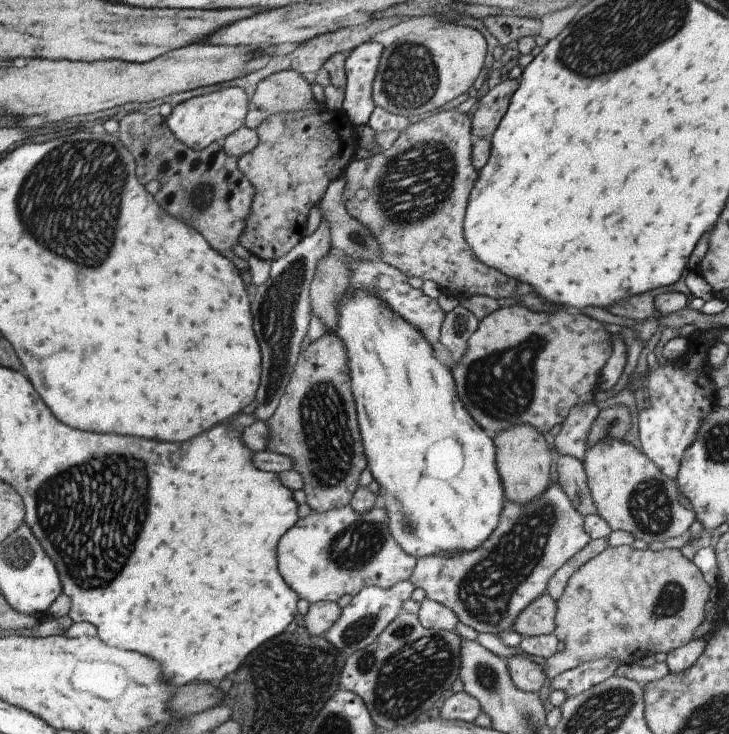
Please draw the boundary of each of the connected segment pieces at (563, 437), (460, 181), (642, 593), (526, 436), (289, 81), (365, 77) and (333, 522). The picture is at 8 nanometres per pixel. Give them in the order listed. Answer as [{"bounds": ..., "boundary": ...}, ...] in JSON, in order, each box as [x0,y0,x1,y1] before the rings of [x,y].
[{"bounds":[555,402,600,460],"boundary":[[[595,402],[580,403],[572,408],[555,434],[555,447],[560,455],[573,456],[582,460],[586,449],[587,435],[600,411]]]},{"bounds":[343,109,520,302],"boundary":[[[456,109],[436,112],[408,125],[388,150],[350,162],[346,169],[343,203],[347,211],[379,240],[382,262],[397,268],[407,277],[433,280],[443,293],[462,300],[482,294],[496,300],[507,298],[512,302],[510,296],[516,296],[516,286],[520,282],[480,261],[464,234],[462,222],[468,204],[466,200],[470,198],[479,177],[471,163],[471,138],[471,119]]]},{"bounds":[548,546,709,678],"boundary":[[[628,546],[609,547],[586,561],[569,578],[563,595],[557,600],[554,634],[564,644],[564,651],[548,659],[548,678],[595,660],[616,660],[634,664],[648,654],[670,652],[686,644],[704,620],[704,605],[709,586],[699,568],[680,549],[660,551]]]},{"bounds":[492,424,552,503],"boundary":[[[519,424],[499,432],[492,440],[496,447],[496,466],[505,498],[525,503],[541,495],[549,485],[552,466],[552,452],[544,435],[529,424]]]},{"bounds":[250,71,326,115],"boundary":[[[280,71],[261,80],[250,99],[257,109],[270,115],[326,110],[325,103],[319,103],[314,99],[310,86],[301,74]]]},{"bounds":[342,41,383,126],"boundary":[[[366,41],[353,48],[345,58],[347,85],[342,110],[348,120],[356,126],[367,124],[376,105],[371,90],[383,48],[381,43]]]},{"bounds":[278,502,417,603],"boundary":[[[380,502],[361,513],[349,504],[328,512],[312,512],[299,518],[278,544],[282,578],[299,598],[310,603],[336,603],[344,594],[356,596],[366,587],[392,588],[409,580],[417,560],[417,556],[407,553],[394,540],[389,527],[389,512]]]}]

